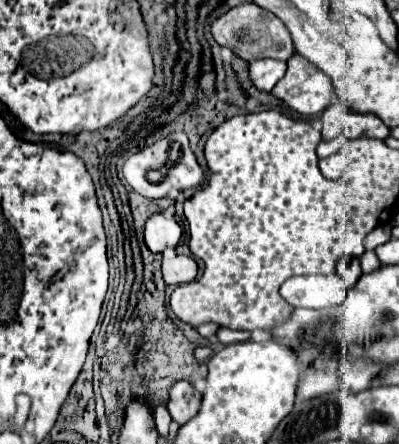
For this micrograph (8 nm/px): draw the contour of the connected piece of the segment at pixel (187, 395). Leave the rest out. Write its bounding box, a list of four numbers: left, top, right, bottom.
[167,380,197,424]

